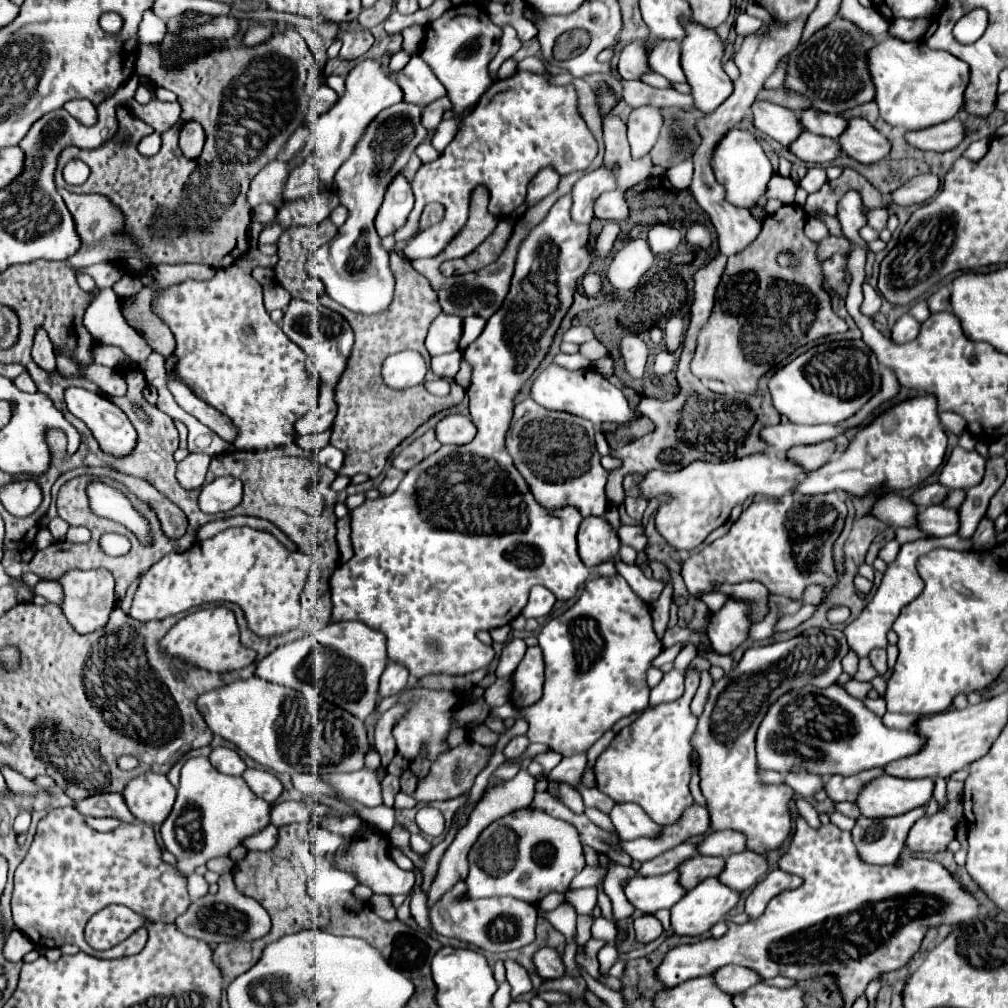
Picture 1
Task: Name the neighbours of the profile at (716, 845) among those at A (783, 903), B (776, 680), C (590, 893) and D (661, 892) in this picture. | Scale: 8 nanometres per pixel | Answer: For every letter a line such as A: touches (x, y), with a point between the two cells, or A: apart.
A: apart
B: touches (733, 831)
C: apart
D: apart

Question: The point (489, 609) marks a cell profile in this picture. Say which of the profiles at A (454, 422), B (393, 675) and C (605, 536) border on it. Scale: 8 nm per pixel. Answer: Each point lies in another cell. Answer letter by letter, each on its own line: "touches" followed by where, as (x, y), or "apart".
A: touches (468, 441)
B: touches (404, 666)
C: touches (577, 546)

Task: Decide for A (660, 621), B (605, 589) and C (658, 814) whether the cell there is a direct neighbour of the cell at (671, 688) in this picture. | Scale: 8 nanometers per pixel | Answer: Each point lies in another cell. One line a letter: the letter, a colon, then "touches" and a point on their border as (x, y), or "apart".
A: apart
B: touches (648, 697)
C: touches (674, 699)

